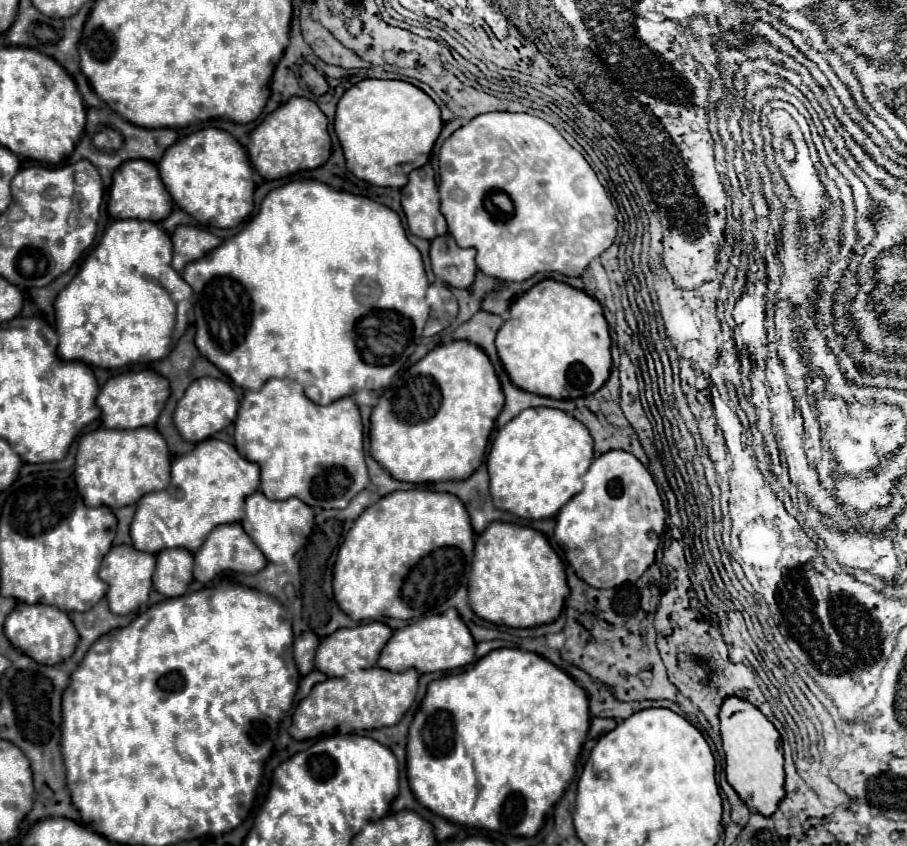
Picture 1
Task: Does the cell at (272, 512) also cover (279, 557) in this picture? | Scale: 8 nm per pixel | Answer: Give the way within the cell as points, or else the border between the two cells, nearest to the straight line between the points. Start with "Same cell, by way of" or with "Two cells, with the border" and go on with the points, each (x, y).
Same cell, by way of (271, 552)

